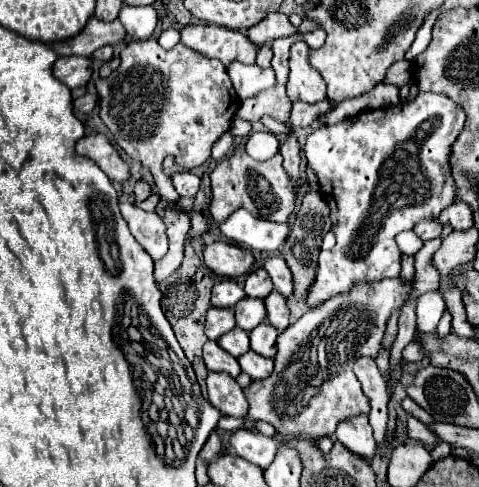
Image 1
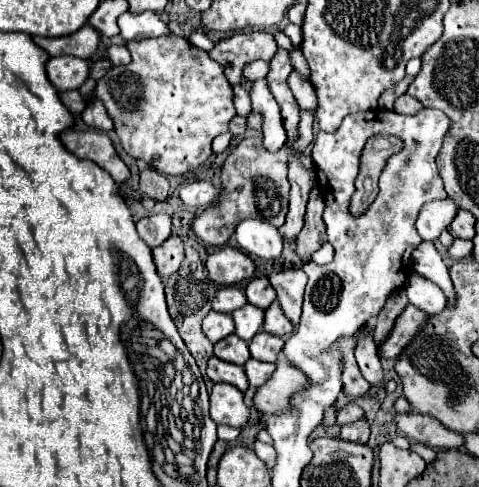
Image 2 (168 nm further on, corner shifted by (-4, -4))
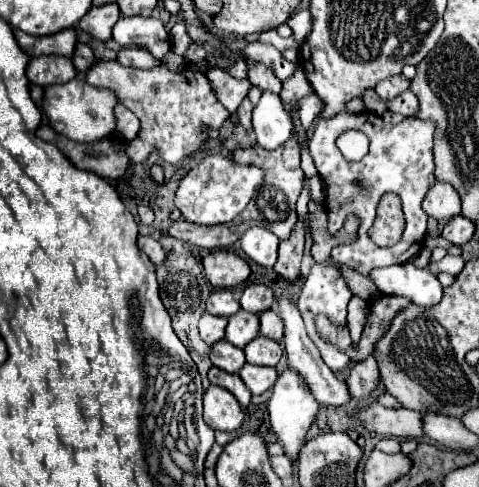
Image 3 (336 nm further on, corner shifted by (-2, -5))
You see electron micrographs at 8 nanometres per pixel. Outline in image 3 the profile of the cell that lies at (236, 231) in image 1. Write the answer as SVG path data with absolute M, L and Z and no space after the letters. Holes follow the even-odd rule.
M250 227L240 237L240 243L242 243L242 251L250 259L254 259L256 263L260 263L264 267L274 267L278 243L280 243L280 239L274 237L274 233L270 233L264 227Z

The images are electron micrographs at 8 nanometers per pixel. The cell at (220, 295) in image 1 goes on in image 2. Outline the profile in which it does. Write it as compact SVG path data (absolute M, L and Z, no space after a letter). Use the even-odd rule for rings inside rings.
M222 286L216 292L214 300L212 300L212 310L230 314L230 312L238 310L240 306L244 306L246 302L248 300L246 300L246 296L244 296L244 292L240 288L236 288L236 286Z

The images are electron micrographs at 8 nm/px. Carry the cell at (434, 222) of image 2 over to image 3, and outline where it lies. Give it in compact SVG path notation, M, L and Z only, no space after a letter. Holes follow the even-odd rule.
M436 181L436 185L430 189L426 199L422 201L422 209L428 217L442 223L460 213L460 197L452 185Z

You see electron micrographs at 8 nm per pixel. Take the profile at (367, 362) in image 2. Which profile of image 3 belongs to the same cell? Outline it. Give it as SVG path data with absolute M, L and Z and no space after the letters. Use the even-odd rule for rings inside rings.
M352 297L350 309L348 309L348 331L350 331L350 337L352 337L354 349L358 345L358 339L362 337L368 315L370 315L370 305L360 297Z

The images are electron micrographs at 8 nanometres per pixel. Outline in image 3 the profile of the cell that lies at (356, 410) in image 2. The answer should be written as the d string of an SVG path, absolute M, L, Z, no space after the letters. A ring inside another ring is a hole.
M278 297L276 299L276 311L284 321L284 347L286 347L286 355L288 355L288 365L298 369L298 373L302 373L302 377L306 377L306 383L310 385L310 389L312 389L312 393L314 393L314 397L320 405L344 407L350 401L348 385L344 381L340 381L338 375L330 373L330 369L322 361L320 353L314 349L314 343L306 335L306 327L304 327L304 321L302 321L300 313L298 313L296 301L292 301L288 297Z

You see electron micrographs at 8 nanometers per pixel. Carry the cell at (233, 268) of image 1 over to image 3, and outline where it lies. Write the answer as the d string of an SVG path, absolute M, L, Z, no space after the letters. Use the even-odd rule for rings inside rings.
M212 251L202 265L208 281L218 289L232 289L250 277L248 263L232 251Z

